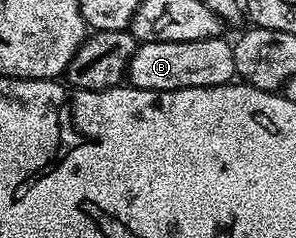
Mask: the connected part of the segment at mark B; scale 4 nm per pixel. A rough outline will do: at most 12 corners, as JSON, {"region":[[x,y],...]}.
{"region":[[143,41],[128,81],[144,91],[229,85],[234,46]]}

